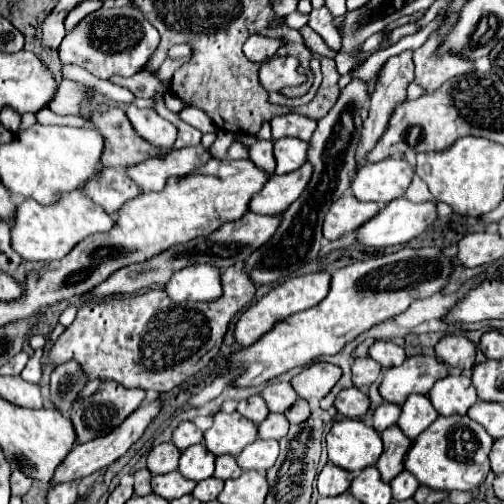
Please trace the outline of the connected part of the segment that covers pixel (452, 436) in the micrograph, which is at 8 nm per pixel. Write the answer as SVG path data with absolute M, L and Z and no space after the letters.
M469 415L437 417L437 421L413 441L405 457L405 469L411 471L421 485L431 489L477 489L491 471L491 445L493 437L483 429L483 425L473 421Z

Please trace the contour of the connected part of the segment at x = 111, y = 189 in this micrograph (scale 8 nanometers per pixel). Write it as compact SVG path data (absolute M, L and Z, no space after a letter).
M103 167L103 173L99 173L99 177L95 177L95 181L89 181L87 185L83 185L81 193L85 197L93 197L93 201L97 205L101 205L105 213L113 215L115 211L119 211L119 207L125 201L133 199L141 191L123 171Z

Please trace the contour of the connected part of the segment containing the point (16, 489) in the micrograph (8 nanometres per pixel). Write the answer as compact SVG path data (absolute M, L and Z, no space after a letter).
M15 469L11 473L11 495L17 495L17 497L23 497L33 485L33 479L27 477L25 473L21 473L19 469Z

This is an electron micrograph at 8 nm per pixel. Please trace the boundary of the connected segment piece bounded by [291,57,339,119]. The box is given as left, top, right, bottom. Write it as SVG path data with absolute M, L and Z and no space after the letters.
M319 57L319 61L321 61L321 71L323 71L323 81L321 81L317 95L307 105L291 109L295 113L311 117L311 119L319 119L323 115L327 115L327 111L331 109L331 105L335 105L335 101L339 97L339 87L337 87L339 73L335 69L335 61L327 59L327 57Z

